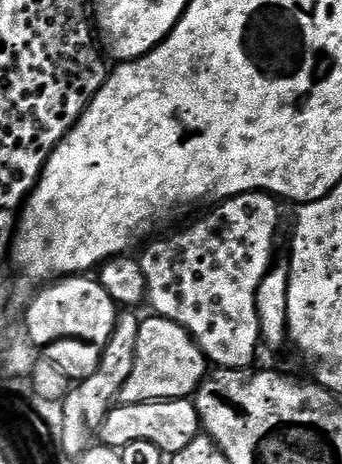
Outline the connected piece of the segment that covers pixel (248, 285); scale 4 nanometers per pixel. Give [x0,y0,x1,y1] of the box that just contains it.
[140,191,282,371]

